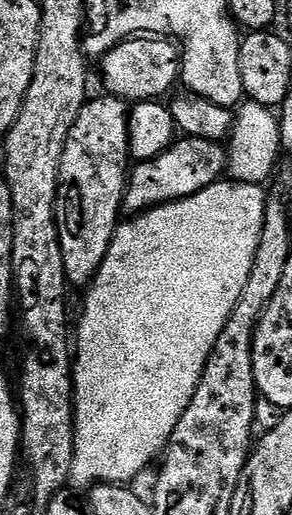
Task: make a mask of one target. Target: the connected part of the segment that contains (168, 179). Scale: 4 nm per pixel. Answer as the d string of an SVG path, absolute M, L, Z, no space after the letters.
M180 137L161 156L148 162L135 162L129 175L127 194L123 197L123 208L128 215L138 216L167 202L180 202L193 196L227 173L227 151L220 143L204 138Z

